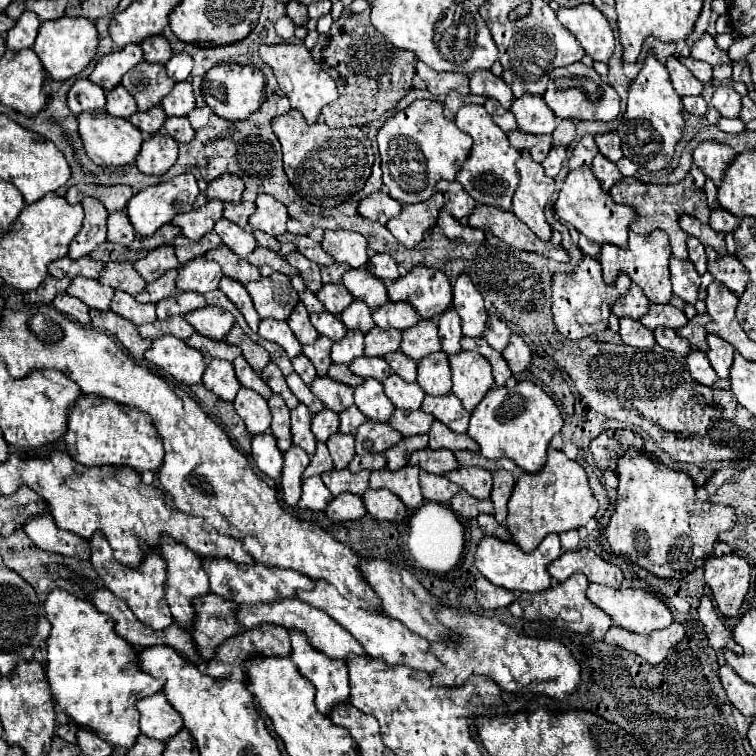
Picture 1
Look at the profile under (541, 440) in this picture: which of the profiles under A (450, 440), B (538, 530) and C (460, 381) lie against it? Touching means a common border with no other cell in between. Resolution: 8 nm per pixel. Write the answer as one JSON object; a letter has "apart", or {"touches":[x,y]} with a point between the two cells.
{"A":{"touches":[474,440]},"B":{"touches":[543,465]},"C":{"touches":[481,399]}}

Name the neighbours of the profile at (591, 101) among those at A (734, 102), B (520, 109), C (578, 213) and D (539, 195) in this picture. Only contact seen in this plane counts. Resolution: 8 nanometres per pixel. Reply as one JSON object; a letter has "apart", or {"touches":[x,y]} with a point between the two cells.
{"A":"apart","B":{"touches":[549,107]},"C":"apart","D":"apart"}

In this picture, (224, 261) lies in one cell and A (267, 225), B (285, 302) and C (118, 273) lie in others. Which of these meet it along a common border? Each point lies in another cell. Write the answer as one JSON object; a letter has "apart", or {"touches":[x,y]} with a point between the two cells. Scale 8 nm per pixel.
{"A":"apart","B":{"touches":[257,279]},"C":"apart"}

